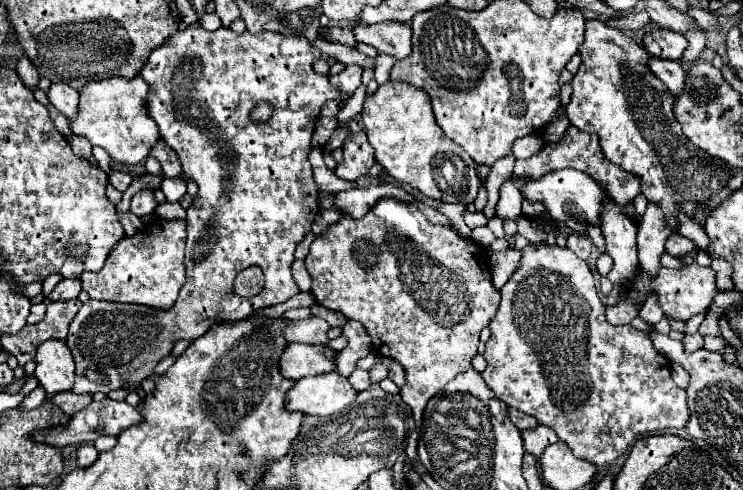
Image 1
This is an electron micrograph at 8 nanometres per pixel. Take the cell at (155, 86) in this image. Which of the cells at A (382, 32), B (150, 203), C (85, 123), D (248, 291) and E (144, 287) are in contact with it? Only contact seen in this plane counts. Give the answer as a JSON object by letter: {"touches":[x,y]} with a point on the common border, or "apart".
{"A":"apart","B":"apart","C":{"touches":[147,108]},"D":{"touches":[240,273]},"E":{"touches":[178,291]}}

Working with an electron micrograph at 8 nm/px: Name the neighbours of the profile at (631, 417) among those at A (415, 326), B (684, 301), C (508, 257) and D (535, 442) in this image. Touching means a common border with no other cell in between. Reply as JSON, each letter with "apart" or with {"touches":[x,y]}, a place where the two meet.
{"A":{"touches":[497,308]},"B":{"touches":[611,322]},"C":{"touches":[513,271]},"D":{"touches":[552,430]}}

